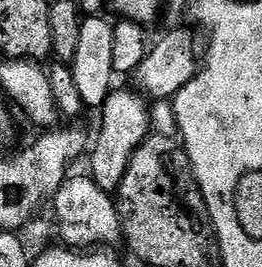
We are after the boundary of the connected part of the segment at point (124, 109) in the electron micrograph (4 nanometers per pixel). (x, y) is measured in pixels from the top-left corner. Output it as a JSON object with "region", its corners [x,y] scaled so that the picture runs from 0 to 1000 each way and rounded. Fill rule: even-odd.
{"region":[[[427,341],[385,401],[393,442],[378,517],[351,543],[340,603],[347,599],[344,663],[397,715],[443,723],[454,689],[481,655],[485,614],[500,584],[561,521],[576,494],[576,404],[557,371],[519,341]]]}

